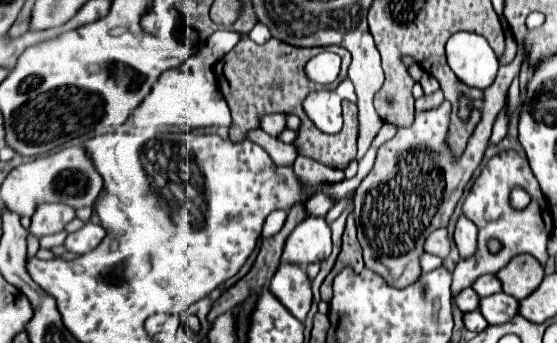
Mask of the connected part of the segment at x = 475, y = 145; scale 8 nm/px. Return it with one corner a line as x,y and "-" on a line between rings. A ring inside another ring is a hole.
519,44
513,62
499,68
493,84
484,90
483,100
476,100
475,106
481,111
481,122
471,134
461,158
453,158
449,146
445,144
451,112
447,100
435,110
415,112
413,126
401,128
395,138
377,150
375,164
355,190
353,202
357,238
363,248
365,266
379,274
389,286
407,288
421,276
419,256
423,254
425,238
433,230
447,226
449,216
453,214
453,208
459,202
467,182
481,164
489,146
493,122
505,104
509,84
519,74
523,50
525,46

